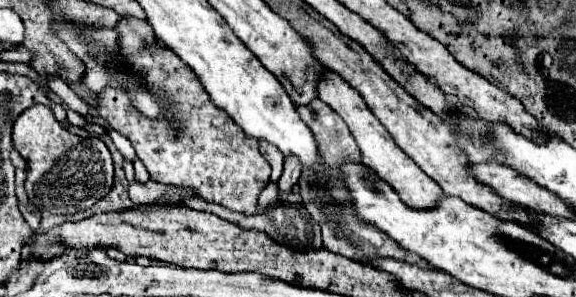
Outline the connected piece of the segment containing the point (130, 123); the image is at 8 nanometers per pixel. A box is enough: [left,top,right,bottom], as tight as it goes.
[49,17,271,215]

